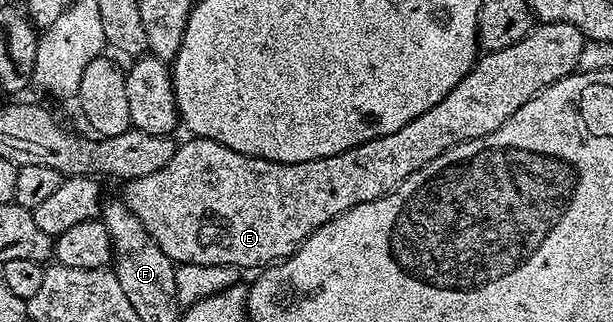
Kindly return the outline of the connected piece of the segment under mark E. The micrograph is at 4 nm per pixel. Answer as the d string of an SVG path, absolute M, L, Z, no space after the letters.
M547 22L538 25L523 40L507 48L482 53L467 76L459 80L459 84L451 88L451 92L447 92L435 108L423 112L423 116L415 116L415 120L411 120L411 124L403 124L399 132L367 140L355 148L347 148L347 152L319 160L283 164L240 154L210 138L186 137L186 142L178 145L175 156L171 156L159 172L151 172L142 178L130 178L124 183L124 204L128 210L135 212L135 216L139 216L139 224L151 232L155 244L159 244L159 248L163 248L175 264L233 265L240 268L272 266L280 259L290 258L305 243L307 236L323 228L323 224L346 214L359 204L374 202L376 198L391 193L407 176L431 164L435 156L443 156L443 152L455 148L460 142L495 132L495 128L519 112L519 108L523 108L523 104L527 104L527 100L534 98L540 90L546 90L560 78L574 73L580 67L577 65L581 62L585 46L587 39L579 28L575 28L575 24Z

